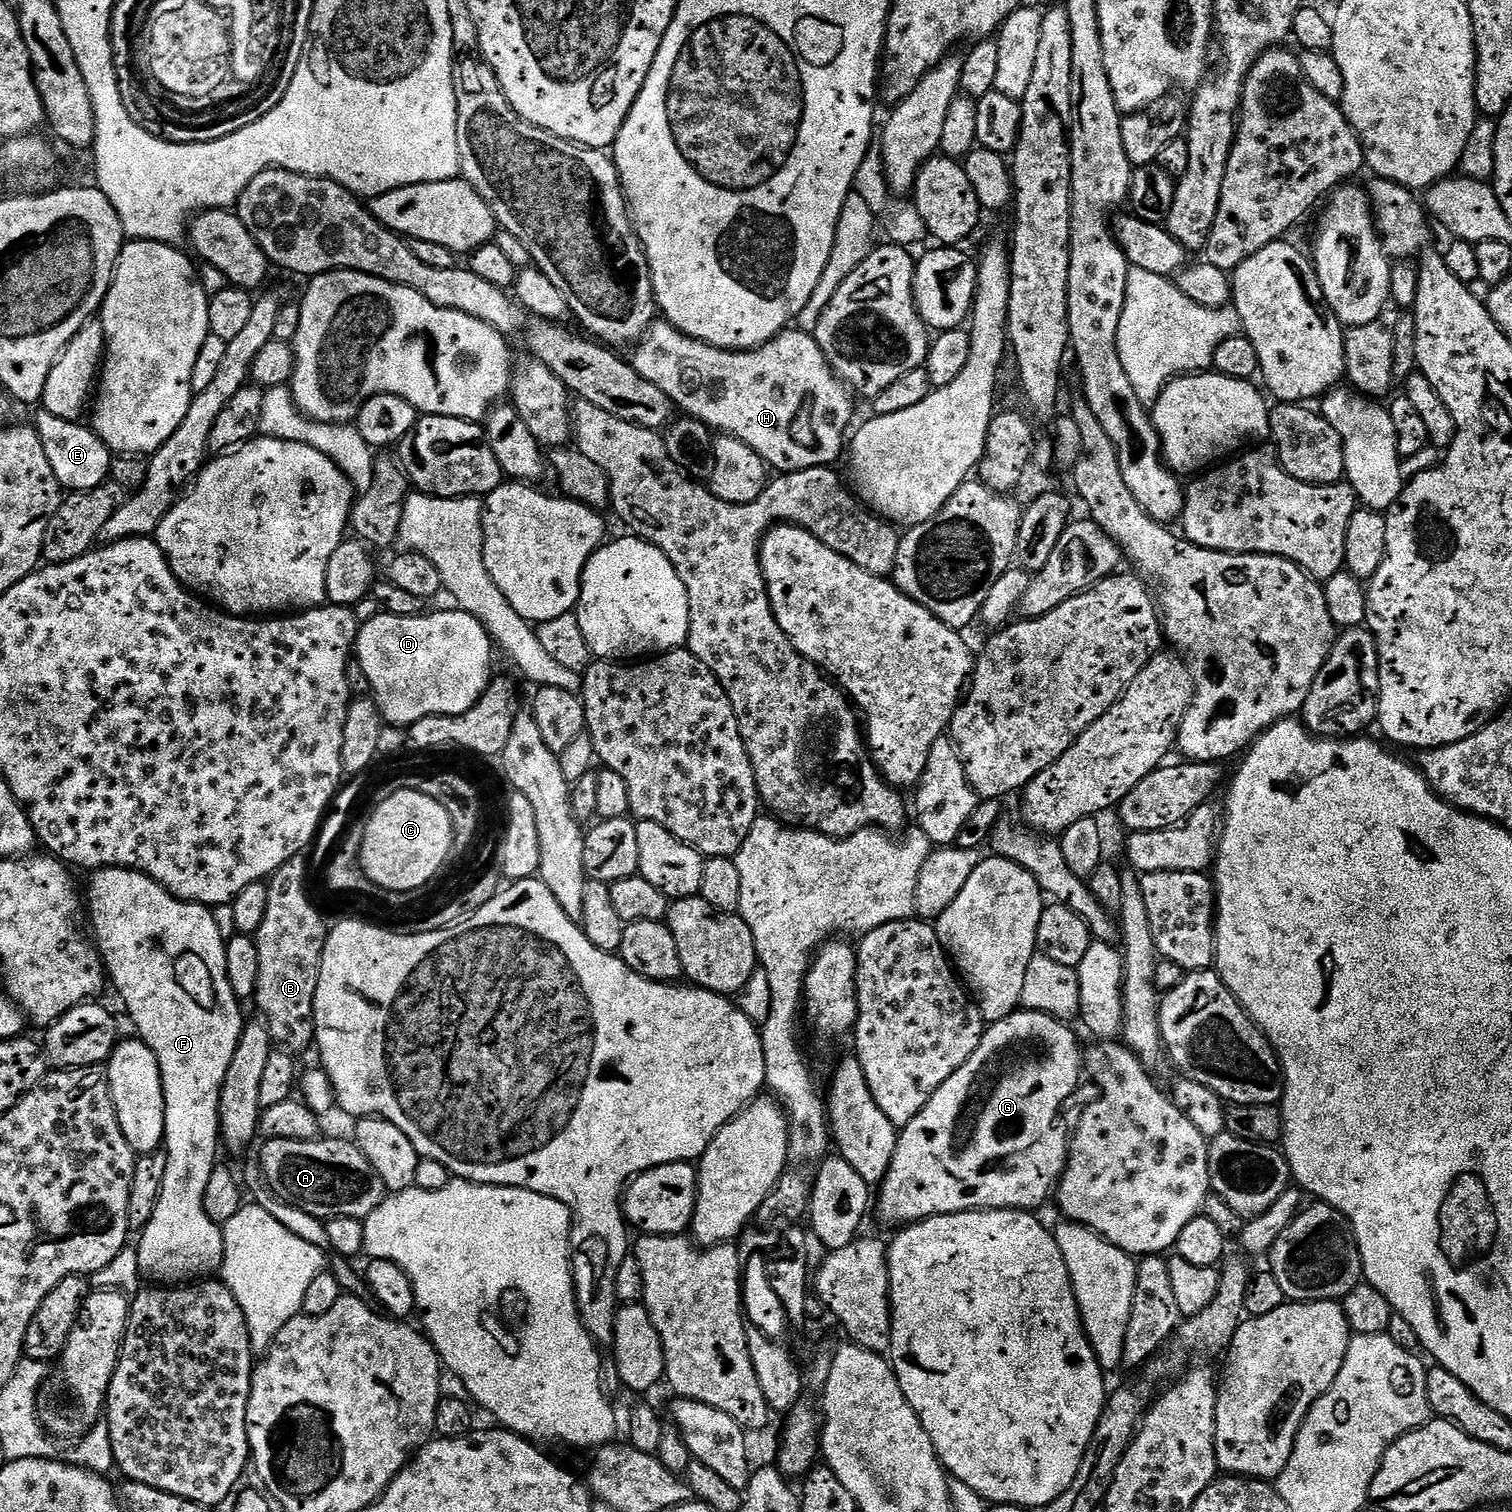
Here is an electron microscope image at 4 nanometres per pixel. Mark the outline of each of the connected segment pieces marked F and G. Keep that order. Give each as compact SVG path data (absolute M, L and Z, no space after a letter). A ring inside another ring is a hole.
M102 868L91 873L92 881L88 884L88 896L86 892L86 916L90 921L90 932L94 937L94 943L100 949L100 959L104 961L104 971L107 979L116 987L120 995L123 1011L138 1026L138 1037L143 1040L150 1050L158 1058L158 1066L162 1074L162 1090L166 1098L166 1126L164 1127L163 1151L168 1153L166 1162L166 1182L162 1182L162 1194L158 1198L158 1206L154 1210L154 1218L139 1233L140 1244L135 1245L138 1256L140 1275L145 1281L156 1286L183 1286L189 1282L199 1282L205 1278L212 1278L224 1267L224 1233L221 1225L210 1222L210 1218L204 1209L204 1195L206 1194L206 1181L216 1168L216 1144L221 1143L220 1138L220 1091L222 1082L226 1078L226 1070L230 1068L230 1058L234 1056L234 1050L238 1048L238 1038L242 1034L246 1023L246 1016L240 1013L241 1001L237 1000L234 990L228 981L226 974L226 950L225 940L220 933L220 927L216 921L216 913L211 907L194 904L187 900L179 900L177 896L171 896L161 884L155 884L150 877L143 872L133 872L131 868Z
M1018 1010L998 1022L987 1025L984 1029L982 1042L978 1042L978 1050L970 1054L969 1060L938 1090L934 1090L934 1098L926 1102L922 1114L914 1118L906 1127L899 1129L895 1137L896 1149L892 1152L892 1161L888 1164L888 1173L883 1173L880 1188L880 1216L888 1224L895 1226L907 1226L916 1224L919 1220L928 1220L931 1216L951 1216L953 1212L979 1212L981 1208L1019 1208L1021 1210L1036 1210L1036 1207L1044 1199L1053 1195L1054 1189L1060 1183L1060 1175L1064 1172L1064 1163L1068 1160L1068 1146L1070 1136L1067 1131L1059 1132L1056 1129L1056 1119L1060 1116L1060 1107L1071 1098L1080 1084L1080 1072L1082 1076L1082 1048L1076 1041L1076 1036L1071 1032L1069 1025L1063 1020L1056 1020L1053 1016L1047 1016L1041 1012Z

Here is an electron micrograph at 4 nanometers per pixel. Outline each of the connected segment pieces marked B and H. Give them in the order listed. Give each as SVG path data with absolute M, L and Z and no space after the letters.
M303 855L290 858L267 881L266 916L254 937L258 946L254 1005L260 1011L259 1019L268 1027L273 1045L293 1054L311 1049L316 1038L314 994L330 931L304 889L304 879L308 876L304 859Z
M657 318L635 345L634 351L636 353L630 356L634 370L638 370L646 382L654 382L654 386L658 386L658 390L662 390L679 411L680 408L684 411L681 413L685 417L701 420L717 433L746 442L746 446L757 452L769 469L777 473L832 466L837 463L835 460L840 451L841 456L845 451L854 396L826 362L813 333L785 330L760 348L731 352L690 338L679 332L669 320Z

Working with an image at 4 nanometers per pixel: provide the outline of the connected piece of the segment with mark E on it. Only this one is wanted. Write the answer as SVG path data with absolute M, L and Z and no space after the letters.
M43 410L37 412L34 427L38 438L42 438L42 450L46 450L50 470L54 470L54 478L58 478L61 489L72 494L89 492L111 477L114 453L87 423L58 418Z

